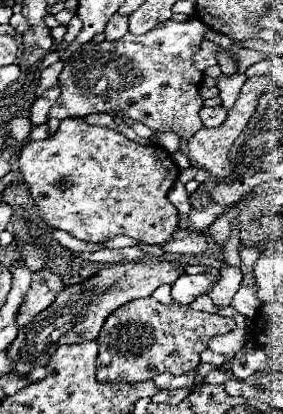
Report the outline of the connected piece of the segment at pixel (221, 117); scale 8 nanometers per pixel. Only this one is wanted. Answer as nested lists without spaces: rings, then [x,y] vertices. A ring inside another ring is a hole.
[[[203,107],[201,109],[201,121],[203,121],[203,127],[219,127],[227,117],[227,111],[223,107],[215,107],[215,109],[207,109]]]

